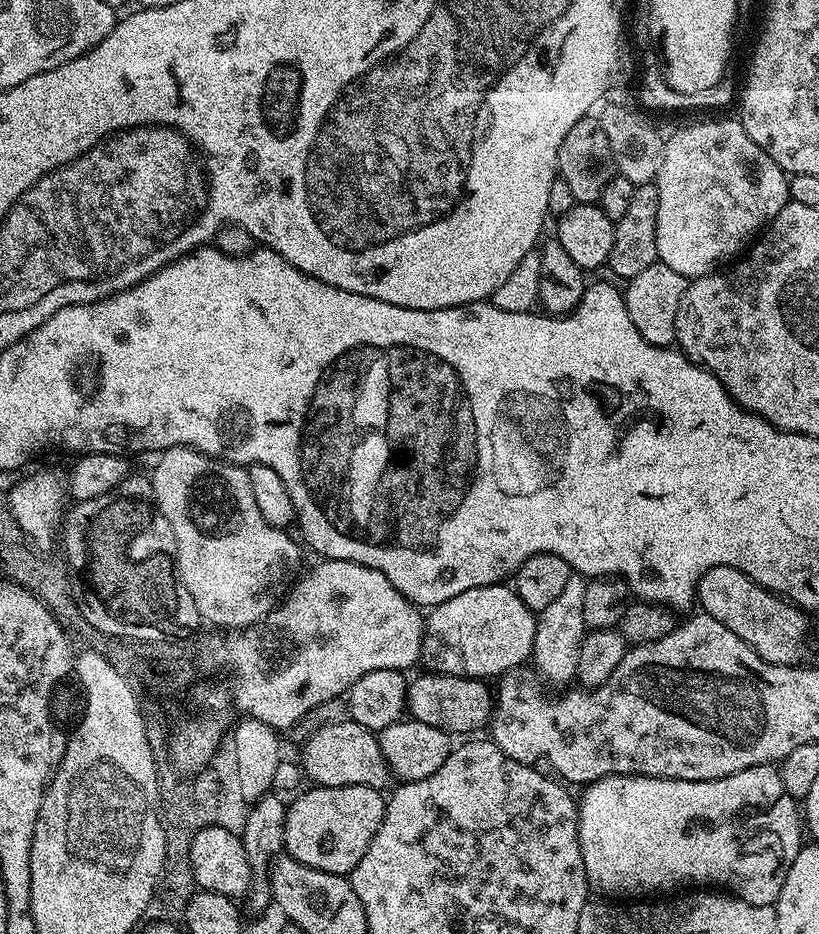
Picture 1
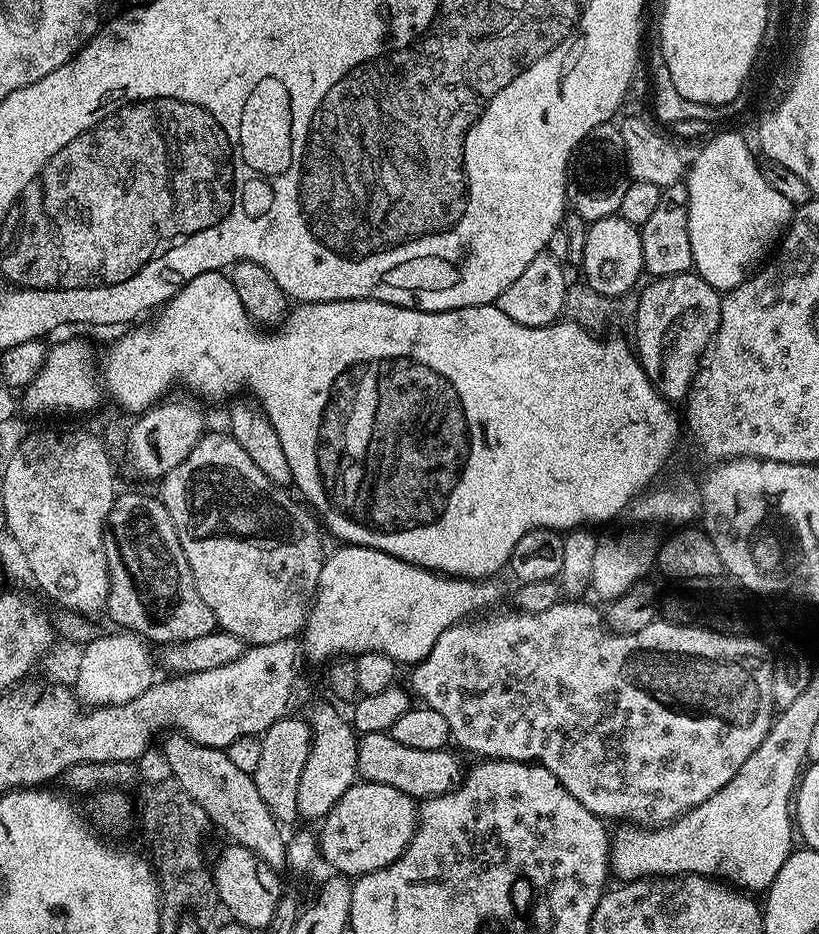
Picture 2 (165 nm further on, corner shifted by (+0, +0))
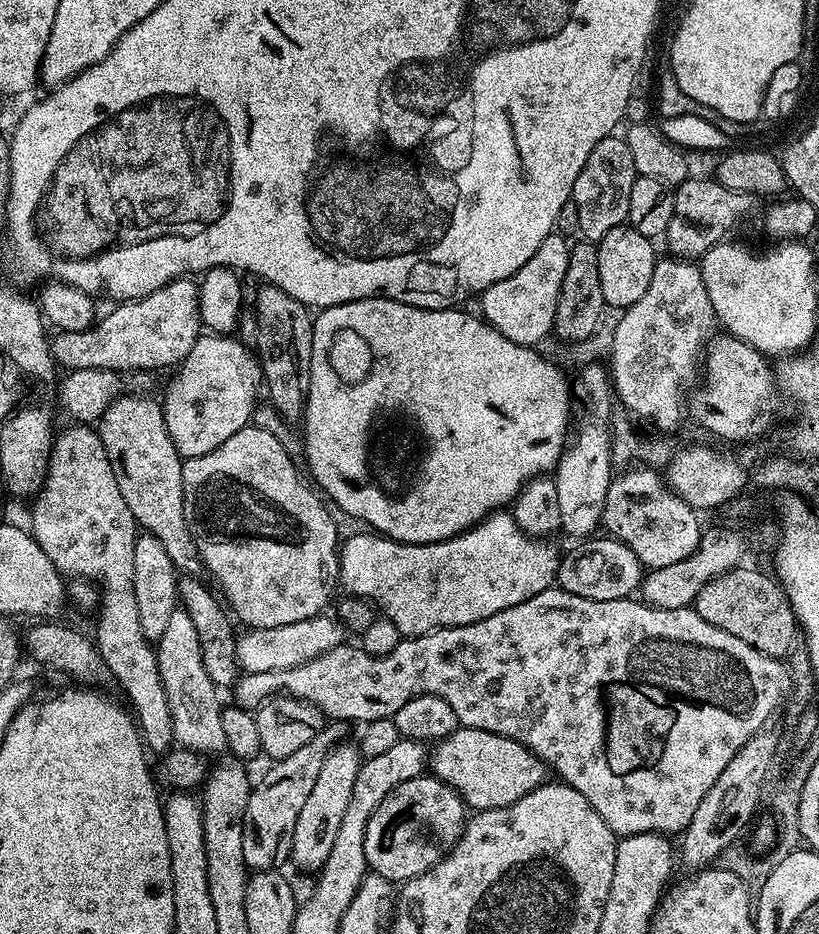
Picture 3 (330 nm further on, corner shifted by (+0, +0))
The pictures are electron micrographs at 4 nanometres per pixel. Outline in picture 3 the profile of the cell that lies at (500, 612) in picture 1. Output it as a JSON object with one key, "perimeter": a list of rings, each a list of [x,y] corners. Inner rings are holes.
{"perimeter":[[[607,534],[601,540],[589,538],[577,543],[576,548],[566,551],[559,557],[555,583],[570,594],[578,594],[582,598],[590,598],[598,602],[629,599],[644,581],[646,569],[643,562],[634,554],[630,546]]]}

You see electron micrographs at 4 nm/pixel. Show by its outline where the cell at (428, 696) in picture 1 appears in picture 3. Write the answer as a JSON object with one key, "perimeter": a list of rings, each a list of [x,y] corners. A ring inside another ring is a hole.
{"perimeter":[[[334,720],[325,723],[321,731],[314,734],[314,738],[306,743],[306,746],[294,750],[294,754],[290,754],[290,758],[275,761],[271,765],[272,769],[260,781],[257,779],[253,783],[250,802],[246,802],[246,818],[242,830],[242,858],[245,868],[257,872],[270,872],[279,869],[280,863],[289,859],[291,839],[294,838],[294,826],[297,825],[298,814],[301,813],[306,798],[313,791],[314,782],[317,781],[318,774],[321,773],[322,764],[326,761],[328,752],[337,744],[349,739],[348,728],[350,728],[350,724],[346,720]]]}

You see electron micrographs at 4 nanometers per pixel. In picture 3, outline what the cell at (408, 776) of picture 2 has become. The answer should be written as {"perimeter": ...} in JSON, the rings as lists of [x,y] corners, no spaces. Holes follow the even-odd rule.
{"perimeter":[[[463,726],[455,728],[450,735],[431,749],[430,772],[446,786],[450,786],[460,795],[465,805],[476,812],[510,806],[514,802],[518,802],[518,798],[530,794],[530,790],[534,790],[546,780],[546,776],[544,776],[546,765],[525,744],[514,742],[514,738],[506,738],[502,734],[490,734],[490,730]]]}

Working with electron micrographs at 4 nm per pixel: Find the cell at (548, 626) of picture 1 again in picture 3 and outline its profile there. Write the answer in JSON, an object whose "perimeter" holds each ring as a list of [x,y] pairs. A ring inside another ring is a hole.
{"perimeter":[[[599,361],[583,364],[578,368],[578,376],[572,384],[572,394],[584,404],[583,419],[576,428],[576,434],[571,435],[570,441],[565,447],[563,455],[554,469],[554,484],[558,497],[558,510],[562,513],[560,528],[568,536],[573,536],[573,541],[583,542],[593,535],[595,528],[601,527],[604,518],[604,502],[609,486],[614,479],[614,471],[611,468],[611,450],[614,439],[612,433],[612,417],[614,414],[614,389],[611,385],[611,375],[607,367]]]}

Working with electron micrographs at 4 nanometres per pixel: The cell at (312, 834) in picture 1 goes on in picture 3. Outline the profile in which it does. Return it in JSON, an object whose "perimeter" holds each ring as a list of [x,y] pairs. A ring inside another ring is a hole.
{"perimeter":[[[421,774],[402,782],[368,820],[366,826],[366,862],[375,875],[393,882],[412,880],[439,862],[446,852],[458,842],[466,823],[466,805],[460,795],[446,786],[436,776]]]}

